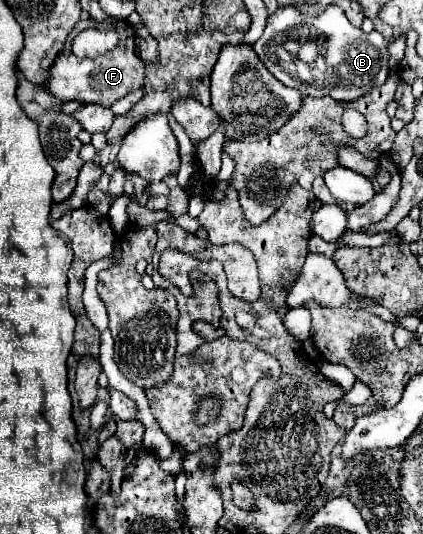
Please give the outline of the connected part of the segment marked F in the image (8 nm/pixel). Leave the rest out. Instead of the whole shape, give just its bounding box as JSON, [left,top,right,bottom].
[48,18,144,108]

